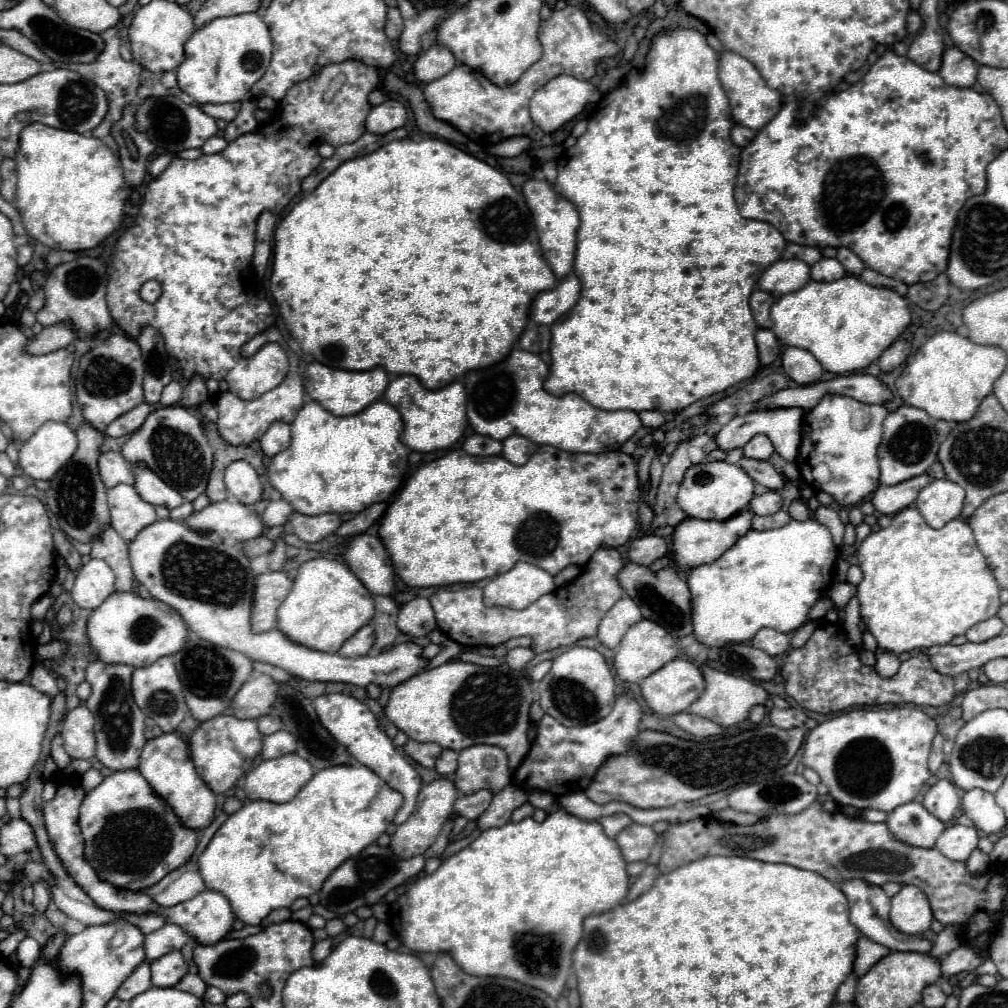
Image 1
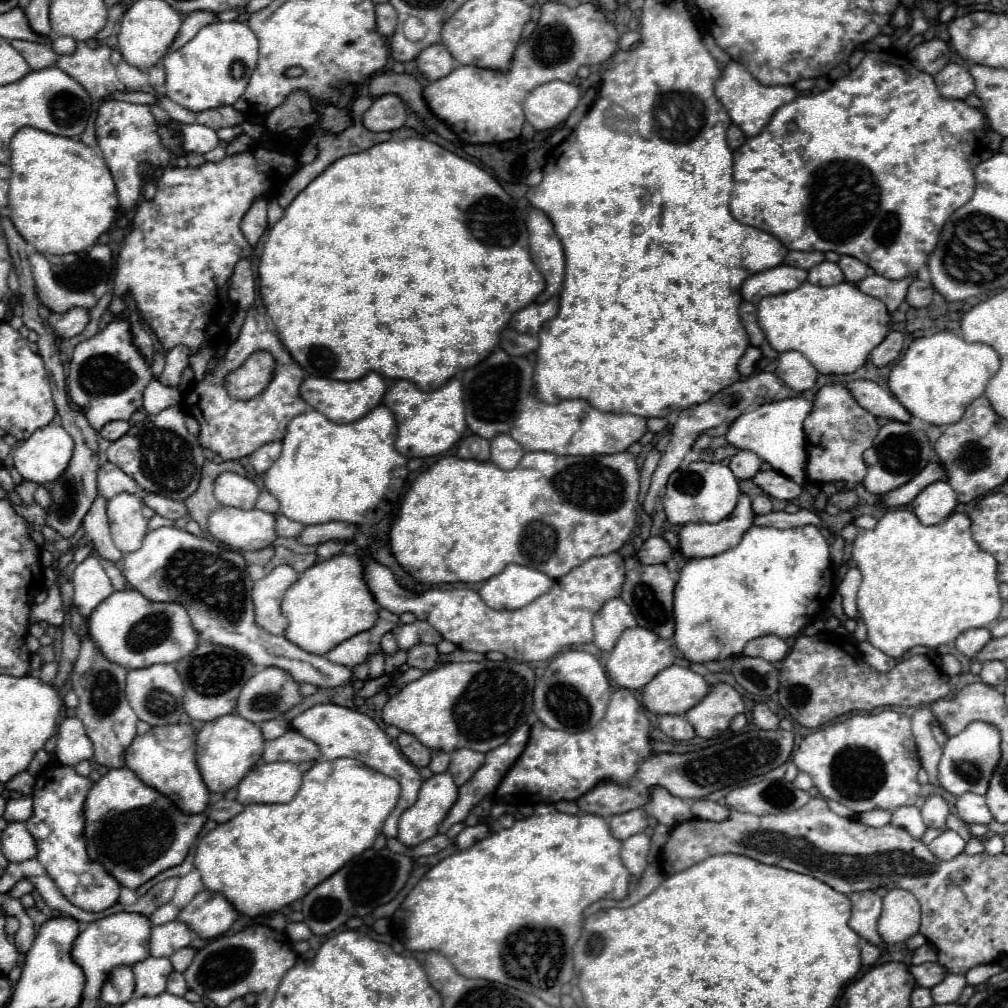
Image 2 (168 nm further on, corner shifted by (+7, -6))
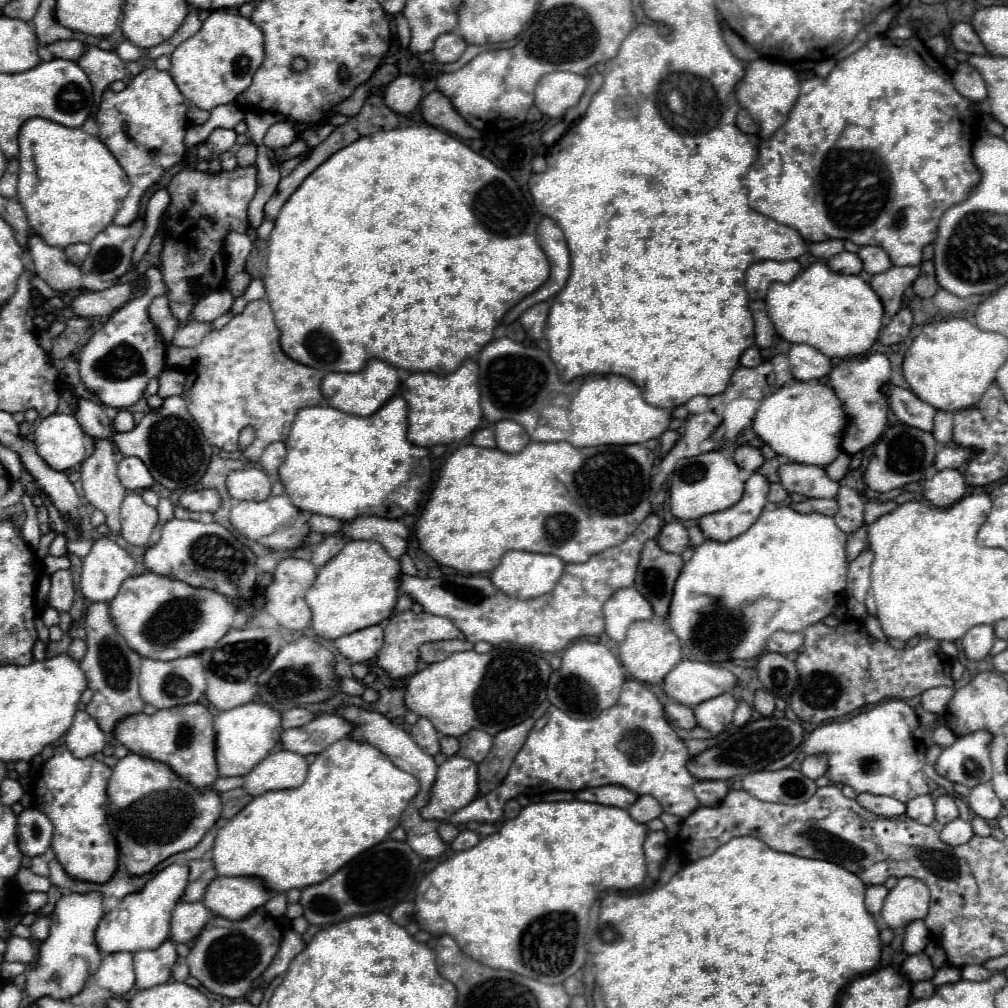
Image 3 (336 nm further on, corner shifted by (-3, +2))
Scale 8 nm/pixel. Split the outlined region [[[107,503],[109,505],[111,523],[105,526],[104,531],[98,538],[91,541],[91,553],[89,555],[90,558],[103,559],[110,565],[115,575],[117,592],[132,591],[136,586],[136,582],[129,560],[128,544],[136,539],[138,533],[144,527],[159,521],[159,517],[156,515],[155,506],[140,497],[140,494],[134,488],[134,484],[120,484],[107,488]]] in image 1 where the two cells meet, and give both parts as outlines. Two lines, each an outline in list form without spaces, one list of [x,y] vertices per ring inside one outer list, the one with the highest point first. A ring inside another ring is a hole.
[[[134,484],[107,488],[107,503],[111,517],[109,524],[127,543],[134,541],[144,527],[159,521],[155,506],[140,497]]]
[[[110,524],[105,526],[98,538],[91,541],[90,558],[103,559],[110,565],[115,575],[117,592],[132,591],[136,586],[129,560],[128,544]]]

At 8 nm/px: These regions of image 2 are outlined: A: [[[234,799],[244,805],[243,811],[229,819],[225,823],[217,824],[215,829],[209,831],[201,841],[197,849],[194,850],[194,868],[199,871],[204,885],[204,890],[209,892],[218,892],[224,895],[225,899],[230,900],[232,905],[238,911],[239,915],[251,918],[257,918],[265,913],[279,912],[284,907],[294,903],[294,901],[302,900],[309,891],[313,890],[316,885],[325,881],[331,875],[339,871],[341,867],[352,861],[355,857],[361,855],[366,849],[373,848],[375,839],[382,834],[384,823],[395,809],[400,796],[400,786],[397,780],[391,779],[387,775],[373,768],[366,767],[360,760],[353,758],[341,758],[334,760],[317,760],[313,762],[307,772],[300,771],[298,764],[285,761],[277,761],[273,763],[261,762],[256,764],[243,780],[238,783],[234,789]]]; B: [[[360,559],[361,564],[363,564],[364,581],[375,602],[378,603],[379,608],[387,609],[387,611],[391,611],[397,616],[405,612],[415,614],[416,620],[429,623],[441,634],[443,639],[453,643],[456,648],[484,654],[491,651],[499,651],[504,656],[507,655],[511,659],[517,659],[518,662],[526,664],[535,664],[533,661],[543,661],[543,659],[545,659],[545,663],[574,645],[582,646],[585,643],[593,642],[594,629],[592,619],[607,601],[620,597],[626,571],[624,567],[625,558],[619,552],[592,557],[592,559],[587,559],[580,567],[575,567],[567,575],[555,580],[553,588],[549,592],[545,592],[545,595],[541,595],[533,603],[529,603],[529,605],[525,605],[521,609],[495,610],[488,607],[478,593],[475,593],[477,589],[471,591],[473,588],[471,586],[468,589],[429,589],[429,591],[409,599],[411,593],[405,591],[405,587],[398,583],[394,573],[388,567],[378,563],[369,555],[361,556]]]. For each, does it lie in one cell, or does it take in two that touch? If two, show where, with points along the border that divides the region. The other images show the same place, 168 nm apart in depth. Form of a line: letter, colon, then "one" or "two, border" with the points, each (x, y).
A: two, border (303, 773), (297, 792), (287, 802), (250, 803), (244, 806)
B: one

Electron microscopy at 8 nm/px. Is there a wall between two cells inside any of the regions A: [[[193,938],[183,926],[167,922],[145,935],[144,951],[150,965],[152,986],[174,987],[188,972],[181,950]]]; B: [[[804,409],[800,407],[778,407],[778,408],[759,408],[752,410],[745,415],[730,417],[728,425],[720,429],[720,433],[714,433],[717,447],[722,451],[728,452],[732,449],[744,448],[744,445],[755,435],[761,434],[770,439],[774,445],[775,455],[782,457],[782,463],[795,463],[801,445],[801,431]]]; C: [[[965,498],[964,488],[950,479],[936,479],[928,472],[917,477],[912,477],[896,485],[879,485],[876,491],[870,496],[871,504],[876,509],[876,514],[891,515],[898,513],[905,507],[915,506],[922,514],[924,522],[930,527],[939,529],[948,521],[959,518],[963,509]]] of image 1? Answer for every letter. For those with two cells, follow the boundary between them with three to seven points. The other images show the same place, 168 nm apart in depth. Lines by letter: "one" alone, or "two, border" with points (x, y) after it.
A: two, border (180, 950), (167, 952), (149, 962)
B: one
C: two, border (935, 480), (926, 484), (919, 491), (914, 504)

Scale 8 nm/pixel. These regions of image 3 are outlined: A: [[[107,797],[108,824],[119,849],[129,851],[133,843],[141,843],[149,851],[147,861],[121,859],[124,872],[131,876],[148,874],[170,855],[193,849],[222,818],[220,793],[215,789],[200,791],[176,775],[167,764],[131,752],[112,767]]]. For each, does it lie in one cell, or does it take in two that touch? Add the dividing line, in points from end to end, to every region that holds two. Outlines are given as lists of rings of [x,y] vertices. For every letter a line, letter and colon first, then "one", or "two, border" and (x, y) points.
A: one

